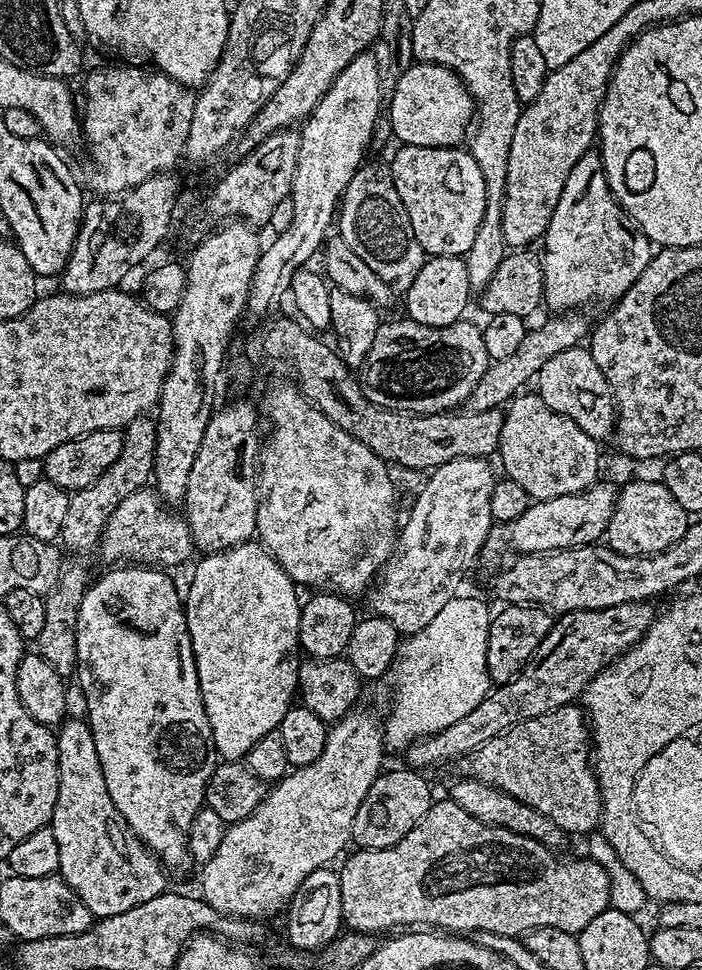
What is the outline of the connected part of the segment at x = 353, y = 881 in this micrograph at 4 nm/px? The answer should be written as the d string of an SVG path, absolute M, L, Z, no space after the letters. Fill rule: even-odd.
M451 798L444 800L437 799L432 808L423 816L394 846L389 848L370 848L367 850L353 851L353 856L344 864L344 869L339 869L340 893L342 894L342 910L340 911L343 923L351 931L371 933L372 924L381 924L384 928L392 928L395 924L408 924L404 926L427 926L432 930L443 930L448 934L475 934L478 932L497 932L506 936L523 937L525 934L533 932L535 928L545 928L554 926L558 930L579 933L598 914L602 914L610 906L610 878L606 878L606 870L598 866L593 860L581 858L581 860L560 861L553 849L547 848L529 836L520 836L517 832L512 832L508 828L497 828L491 824L478 822L478 818L470 818L462 806L458 806Z

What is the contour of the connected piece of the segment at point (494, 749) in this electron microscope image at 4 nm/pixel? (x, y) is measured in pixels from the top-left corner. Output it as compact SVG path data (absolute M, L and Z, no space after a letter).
M575 703L563 704L545 716L530 718L498 738L490 738L478 750L458 761L459 775L494 786L530 806L539 816L550 818L554 826L561 828L569 837L587 837L600 826L600 787L596 781L593 761L590 759L590 728L586 723L586 712Z

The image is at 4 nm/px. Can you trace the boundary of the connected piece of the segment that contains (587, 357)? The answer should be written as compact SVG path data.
M577 346L570 350L562 350L562 354L554 354L546 366L535 376L535 391L558 414L570 418L574 426L586 430L590 438L604 442L607 436L613 435L616 426L616 399L612 396L610 382L598 370L591 351L587 347Z

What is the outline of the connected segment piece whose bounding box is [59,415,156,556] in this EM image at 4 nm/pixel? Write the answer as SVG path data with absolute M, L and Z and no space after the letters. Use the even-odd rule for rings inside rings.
M142 415L131 420L123 429L122 454L118 454L114 466L110 466L110 470L106 470L94 484L71 493L59 538L59 543L65 549L68 547L80 556L87 552L95 553L108 519L112 517L114 510L118 510L118 502L124 501L129 494L134 494L134 490L145 487L153 479L156 466L156 420L148 419L147 415Z

